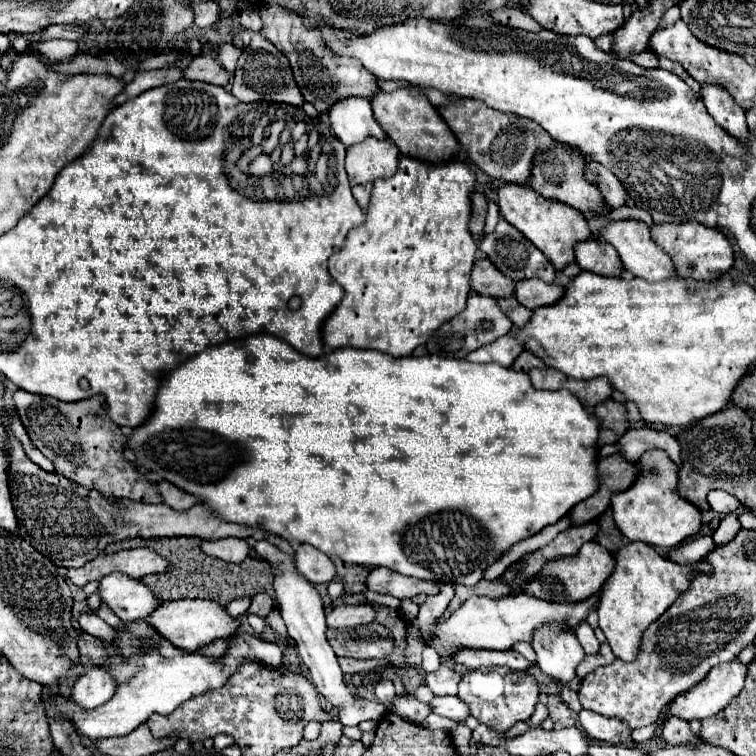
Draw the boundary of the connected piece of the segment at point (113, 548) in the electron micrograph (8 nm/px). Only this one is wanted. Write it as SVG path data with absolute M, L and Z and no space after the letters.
M172 536L172 538L152 538L152 540L144 540L144 538L130 538L130 540L122 540L122 542L112 542L106 546L104 552L120 552L126 548L150 548L154 552L158 552L162 558L166 558L166 562L170 564L170 568L166 572L160 574L152 574L152 576L144 576L140 578L142 584L146 584L154 596L158 596L160 600L178 600L178 598L206 598L206 600L214 600L222 606L226 606L228 602L236 600L236 598L244 598L250 596L254 598L260 592L266 592L274 606L278 606L276 598L274 598L274 572L270 562L262 560L262 558L252 558L248 556L242 564L228 564L220 558L208 556L200 550L202 540L194 538L194 536Z

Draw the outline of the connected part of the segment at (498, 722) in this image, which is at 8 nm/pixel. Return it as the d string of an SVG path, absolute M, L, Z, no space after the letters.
M472 670L462 676L458 688L458 696L470 706L470 714L498 732L506 732L518 720L528 720L538 704L538 694L540 694L538 680L528 672L518 670L508 670L504 674Z

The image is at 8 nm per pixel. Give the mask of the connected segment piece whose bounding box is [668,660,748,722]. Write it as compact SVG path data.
M728 662L714 666L708 676L668 704L668 712L686 722L702 720L720 712L744 686L746 664Z

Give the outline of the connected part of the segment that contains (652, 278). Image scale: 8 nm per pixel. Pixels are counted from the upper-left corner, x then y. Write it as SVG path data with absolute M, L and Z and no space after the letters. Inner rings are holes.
M638 220L610 222L606 228L602 228L598 238L616 248L624 268L630 270L634 276L640 276L640 278L644 278L648 282L660 282L660 280L668 280L668 278L678 278L674 262L670 262L670 256L666 256L666 252L662 252L662 248L658 248L654 244L654 240L650 236L650 228L644 222L638 222Z

